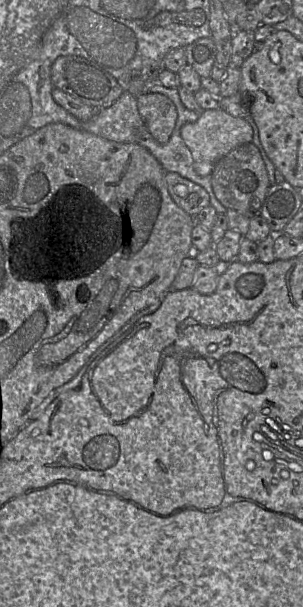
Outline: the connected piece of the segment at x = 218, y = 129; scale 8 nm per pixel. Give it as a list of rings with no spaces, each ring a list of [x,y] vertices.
[[[221,108],[203,110],[196,121],[181,128],[181,137],[193,158],[193,167],[201,176],[211,175],[216,162],[232,149],[252,142],[253,130],[243,118],[230,115]]]

